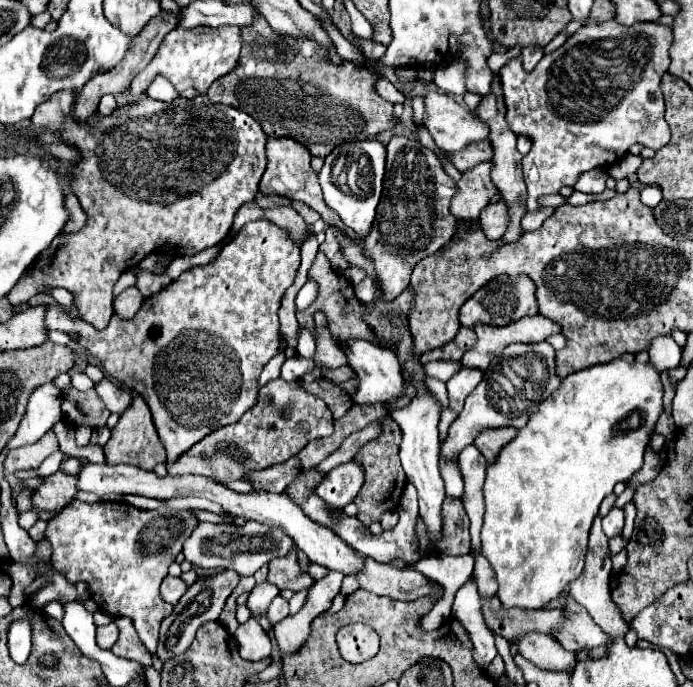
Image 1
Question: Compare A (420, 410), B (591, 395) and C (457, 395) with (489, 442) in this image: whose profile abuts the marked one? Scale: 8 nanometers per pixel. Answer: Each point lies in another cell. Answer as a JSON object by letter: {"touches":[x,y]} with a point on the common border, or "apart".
{"A":"apart","B":{"touches":[502,447]},"C":"apart"}

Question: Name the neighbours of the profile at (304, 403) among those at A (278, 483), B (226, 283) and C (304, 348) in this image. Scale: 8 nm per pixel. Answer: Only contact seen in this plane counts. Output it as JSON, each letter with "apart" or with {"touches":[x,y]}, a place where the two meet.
{"A":{"touches":[269,466]},"B":{"touches":[218,428]},"C":"apart"}

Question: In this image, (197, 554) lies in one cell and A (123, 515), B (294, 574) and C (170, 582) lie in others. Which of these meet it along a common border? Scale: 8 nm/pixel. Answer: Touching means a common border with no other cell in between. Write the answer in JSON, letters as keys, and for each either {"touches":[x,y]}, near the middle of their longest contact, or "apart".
{"A":{"touches":[189,536]},"B":{"touches":[285,555]},"C":"apart"}

